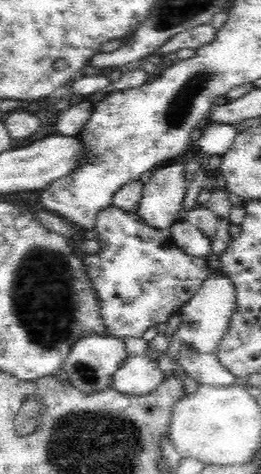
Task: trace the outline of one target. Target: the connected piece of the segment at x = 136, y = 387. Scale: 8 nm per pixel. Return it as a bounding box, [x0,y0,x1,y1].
[111,355,166,395]

